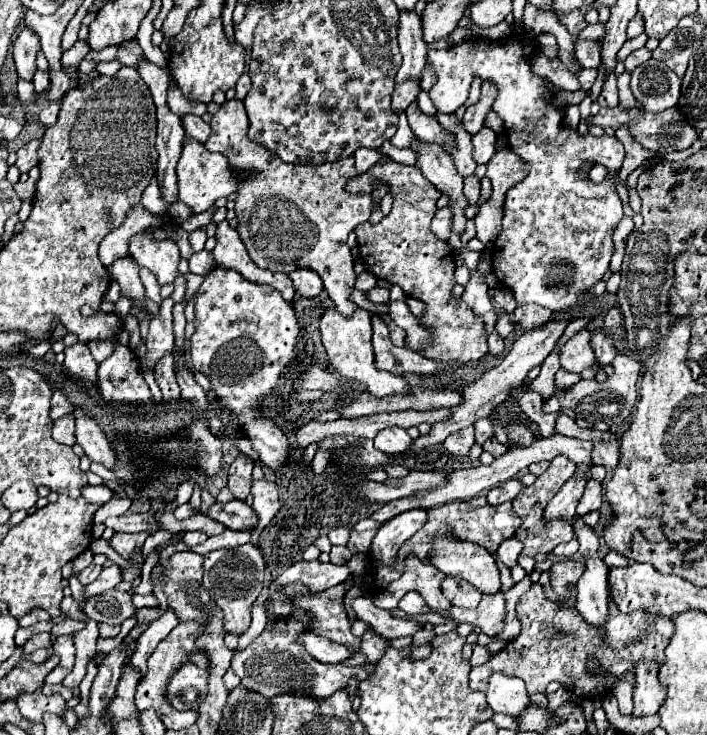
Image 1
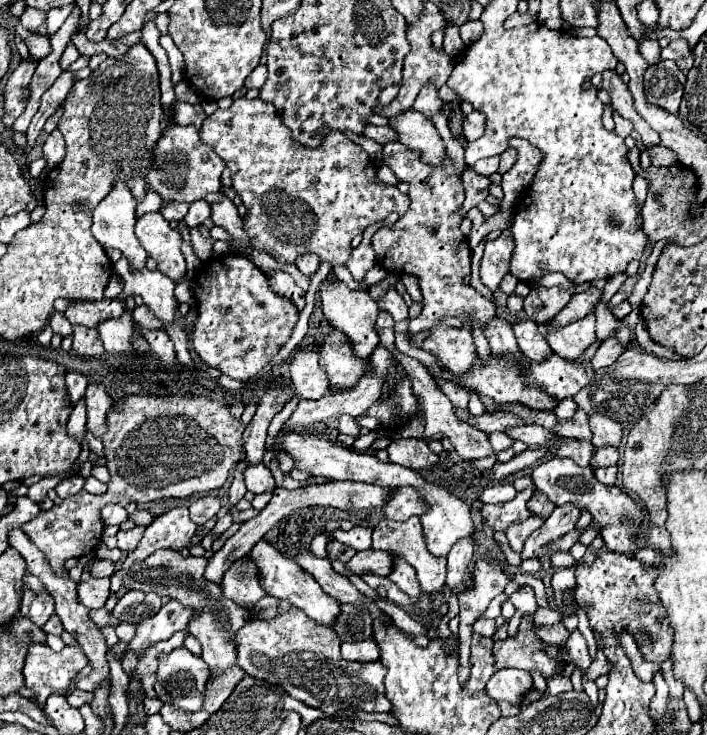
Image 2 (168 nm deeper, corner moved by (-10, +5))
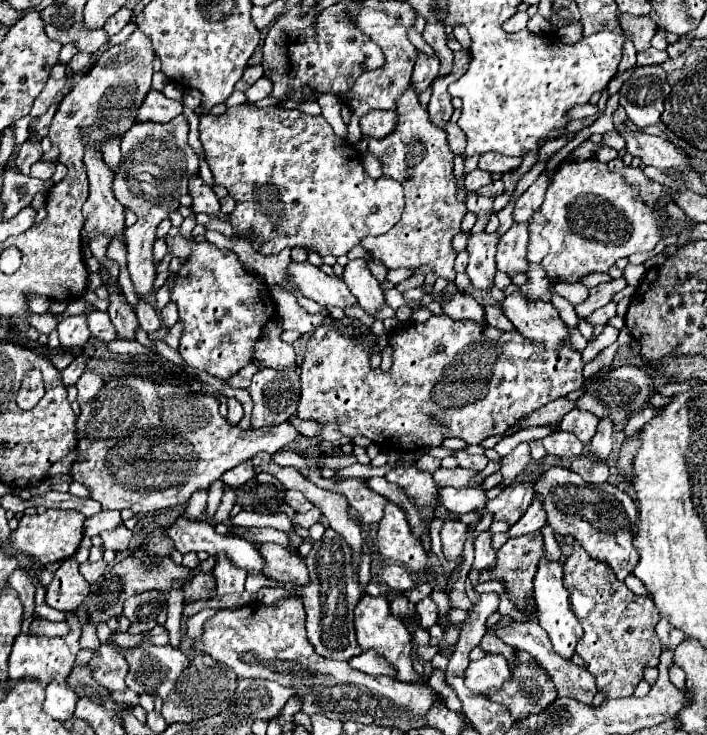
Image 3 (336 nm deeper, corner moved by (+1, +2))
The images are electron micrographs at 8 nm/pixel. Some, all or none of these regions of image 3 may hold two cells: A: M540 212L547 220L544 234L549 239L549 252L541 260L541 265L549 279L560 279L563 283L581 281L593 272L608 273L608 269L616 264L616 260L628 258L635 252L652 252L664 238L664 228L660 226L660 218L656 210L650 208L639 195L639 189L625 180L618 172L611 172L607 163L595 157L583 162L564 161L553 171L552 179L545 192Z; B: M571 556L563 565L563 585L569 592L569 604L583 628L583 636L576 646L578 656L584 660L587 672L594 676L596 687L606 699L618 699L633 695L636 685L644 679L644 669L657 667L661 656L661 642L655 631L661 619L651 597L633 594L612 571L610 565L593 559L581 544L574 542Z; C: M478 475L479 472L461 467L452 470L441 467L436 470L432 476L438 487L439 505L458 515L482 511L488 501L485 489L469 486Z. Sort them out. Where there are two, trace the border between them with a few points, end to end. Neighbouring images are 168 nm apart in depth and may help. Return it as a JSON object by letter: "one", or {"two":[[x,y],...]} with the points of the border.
{"A":"one","B":"one","C":{"two":[[469,486],[442,486],[438,489]]}}

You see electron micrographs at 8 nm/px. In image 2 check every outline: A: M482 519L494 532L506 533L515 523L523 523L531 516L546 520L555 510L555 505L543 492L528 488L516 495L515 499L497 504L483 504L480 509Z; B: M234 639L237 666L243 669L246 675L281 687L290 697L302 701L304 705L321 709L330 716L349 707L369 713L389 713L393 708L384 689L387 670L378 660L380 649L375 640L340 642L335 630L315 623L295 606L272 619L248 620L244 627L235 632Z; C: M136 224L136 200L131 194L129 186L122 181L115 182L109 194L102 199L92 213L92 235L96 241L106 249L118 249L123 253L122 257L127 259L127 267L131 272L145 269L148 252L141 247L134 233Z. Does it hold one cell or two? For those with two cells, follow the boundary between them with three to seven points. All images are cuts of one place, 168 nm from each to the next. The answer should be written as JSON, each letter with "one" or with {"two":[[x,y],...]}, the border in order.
{"A":{"two":[[536,490],[526,500],[526,507],[532,515]]},"B":{"two":[[340,642],[339,654],[346,660],[359,660],[361,662],[377,660]]},"C":"one"}

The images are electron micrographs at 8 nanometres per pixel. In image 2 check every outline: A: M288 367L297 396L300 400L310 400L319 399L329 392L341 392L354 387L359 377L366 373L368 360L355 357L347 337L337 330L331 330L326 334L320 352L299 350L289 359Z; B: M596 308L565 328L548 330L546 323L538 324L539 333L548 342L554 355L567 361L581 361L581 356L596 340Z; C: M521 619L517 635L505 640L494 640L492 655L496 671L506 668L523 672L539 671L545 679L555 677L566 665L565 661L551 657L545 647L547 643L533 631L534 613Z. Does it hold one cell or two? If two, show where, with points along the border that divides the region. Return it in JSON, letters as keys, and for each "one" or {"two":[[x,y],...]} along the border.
{"A":{"two":[[318,352],[319,363],[326,373],[330,391]]},"B":"one","C":"one"}

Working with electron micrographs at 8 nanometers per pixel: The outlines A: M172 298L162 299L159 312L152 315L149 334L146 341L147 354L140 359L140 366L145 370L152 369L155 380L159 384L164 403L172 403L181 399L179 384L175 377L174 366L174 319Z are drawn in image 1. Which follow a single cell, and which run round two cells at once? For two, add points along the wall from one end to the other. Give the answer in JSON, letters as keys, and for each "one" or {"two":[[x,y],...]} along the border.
{"A":{"two":[[171,353],[165,353],[151,368]]}}

